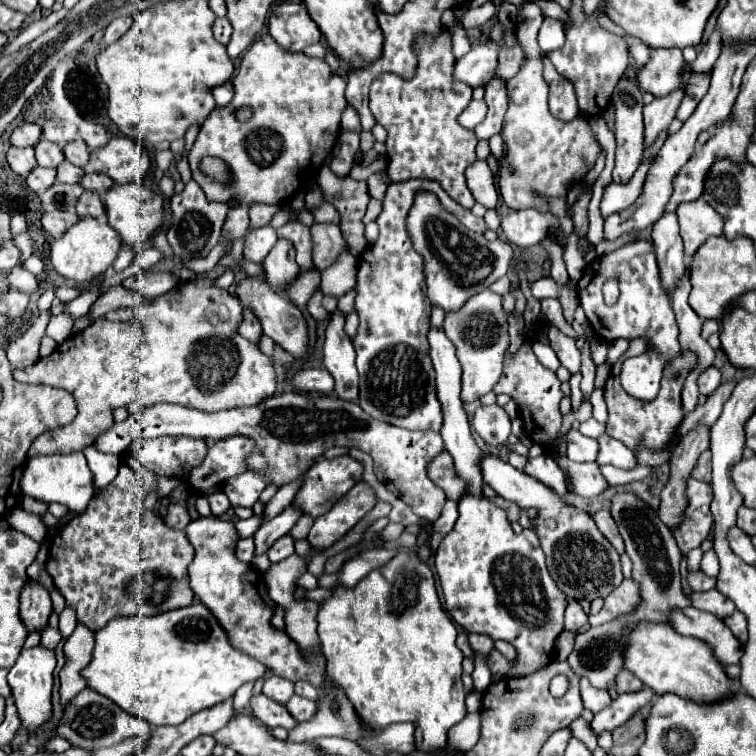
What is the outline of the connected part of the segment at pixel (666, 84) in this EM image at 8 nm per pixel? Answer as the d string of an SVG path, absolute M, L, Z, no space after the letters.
M660 48L650 50L650 60L636 70L636 82L652 96L666 96L680 84L680 68L684 64L682 50Z

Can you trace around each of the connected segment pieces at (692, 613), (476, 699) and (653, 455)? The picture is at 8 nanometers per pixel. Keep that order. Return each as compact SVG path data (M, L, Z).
M686 608L686 610L674 610L672 612L672 628L684 636L694 636L708 646L712 646L716 658L728 666L728 664L740 664L742 658L742 644L734 638L730 628L716 618L714 614Z
M477 691L472 694L467 694L465 699L465 704L466 704L466 709L468 713L481 711L482 697L483 697L483 694Z
M648 448L638 450L638 464L648 464L648 466L660 466L666 460L670 460L672 450L662 450L662 452L650 452Z

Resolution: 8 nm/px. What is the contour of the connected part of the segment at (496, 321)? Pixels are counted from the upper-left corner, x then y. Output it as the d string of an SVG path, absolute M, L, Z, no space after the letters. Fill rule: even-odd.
M488 288L472 296L458 312L446 314L444 332L456 346L456 356L462 366L462 402L478 400L498 382L502 374L502 360L510 346L506 312L502 310L500 296Z

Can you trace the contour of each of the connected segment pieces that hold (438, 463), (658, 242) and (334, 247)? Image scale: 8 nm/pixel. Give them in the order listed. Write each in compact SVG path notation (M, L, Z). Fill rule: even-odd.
M442 452L430 462L428 476L436 486L440 486L446 492L450 500L458 502L462 498L462 488L466 488L466 484L458 480L458 472L454 472L454 460L450 460L448 452Z
M664 214L652 230L652 242L656 250L656 260L660 268L660 280L662 288L668 296L674 294L674 288L678 286L678 280L682 278L682 272L686 272L684 264L684 250L682 250L682 238L678 234L678 222L676 214Z
M318 222L310 226L310 234L314 244L314 264L318 270L326 270L344 248L344 236L338 226Z

